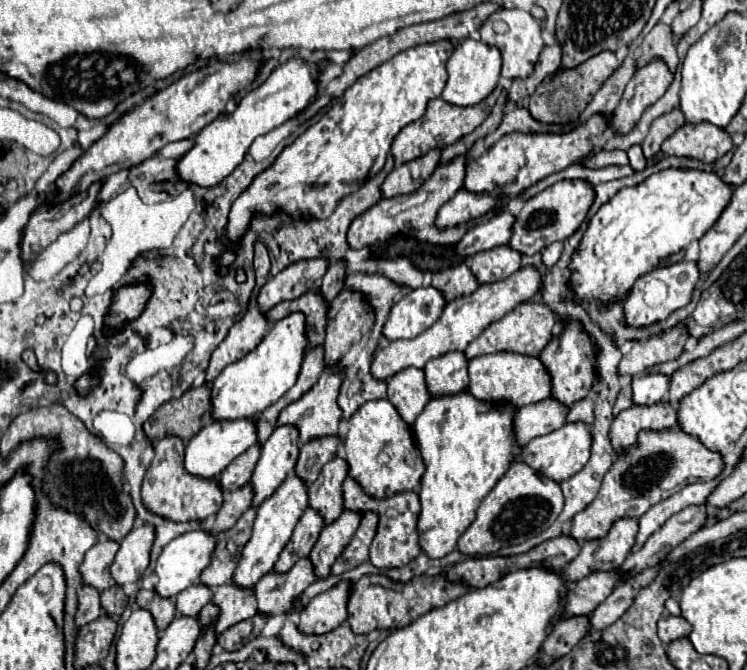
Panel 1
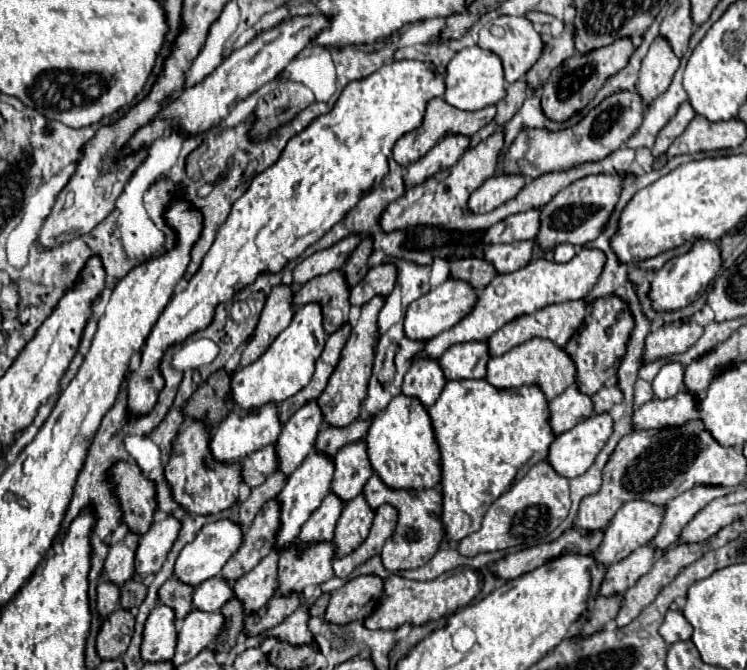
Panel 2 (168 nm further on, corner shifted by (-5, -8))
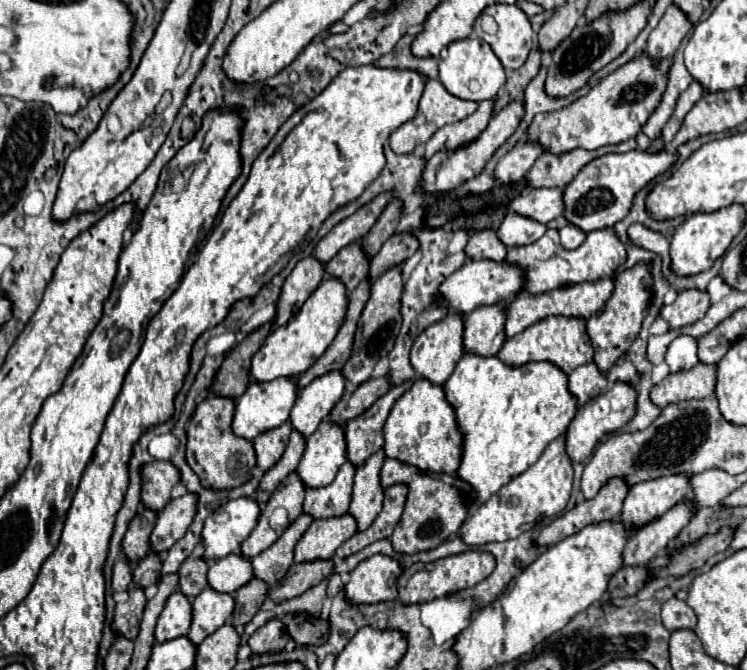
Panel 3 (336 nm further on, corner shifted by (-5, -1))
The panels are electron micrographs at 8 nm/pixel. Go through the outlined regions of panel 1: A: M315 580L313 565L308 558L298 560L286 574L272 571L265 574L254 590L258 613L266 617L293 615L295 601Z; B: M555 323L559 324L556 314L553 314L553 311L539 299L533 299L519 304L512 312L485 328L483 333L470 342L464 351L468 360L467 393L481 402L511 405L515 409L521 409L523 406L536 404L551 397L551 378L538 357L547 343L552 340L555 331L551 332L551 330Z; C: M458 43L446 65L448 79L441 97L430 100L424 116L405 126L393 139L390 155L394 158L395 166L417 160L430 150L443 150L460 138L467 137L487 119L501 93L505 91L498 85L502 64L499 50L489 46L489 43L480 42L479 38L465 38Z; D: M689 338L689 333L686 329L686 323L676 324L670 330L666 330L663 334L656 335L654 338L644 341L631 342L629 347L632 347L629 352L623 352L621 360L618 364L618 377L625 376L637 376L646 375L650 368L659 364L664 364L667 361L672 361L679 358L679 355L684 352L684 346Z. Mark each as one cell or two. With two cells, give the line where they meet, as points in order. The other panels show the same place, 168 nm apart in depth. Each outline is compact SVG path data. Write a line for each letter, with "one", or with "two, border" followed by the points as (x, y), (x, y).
A: one
B: two, border (537, 357), (515, 351), (494, 351), (477, 355), (468, 361)
C: two, border (497, 84), (483, 99), (473, 105), (456, 105), (440, 97)
D: one

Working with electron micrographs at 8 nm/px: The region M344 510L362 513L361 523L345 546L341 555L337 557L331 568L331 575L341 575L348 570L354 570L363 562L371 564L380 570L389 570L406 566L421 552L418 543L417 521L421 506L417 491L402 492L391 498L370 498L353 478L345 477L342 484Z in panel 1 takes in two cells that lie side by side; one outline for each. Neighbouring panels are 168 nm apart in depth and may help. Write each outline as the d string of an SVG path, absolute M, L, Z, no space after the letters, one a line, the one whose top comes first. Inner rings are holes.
M345 477L342 484L344 510L356 513L373 512L378 517L378 527L370 547L370 561L380 570L406 566L421 552L418 543L417 521L421 506L417 491L402 492L391 498L370 498L353 478Z
M373 512L362 513L361 523L359 523L357 531L341 555L337 557L337 561L334 562L331 575L341 575L348 570L354 570L363 562L370 561L370 547L377 527L377 514Z

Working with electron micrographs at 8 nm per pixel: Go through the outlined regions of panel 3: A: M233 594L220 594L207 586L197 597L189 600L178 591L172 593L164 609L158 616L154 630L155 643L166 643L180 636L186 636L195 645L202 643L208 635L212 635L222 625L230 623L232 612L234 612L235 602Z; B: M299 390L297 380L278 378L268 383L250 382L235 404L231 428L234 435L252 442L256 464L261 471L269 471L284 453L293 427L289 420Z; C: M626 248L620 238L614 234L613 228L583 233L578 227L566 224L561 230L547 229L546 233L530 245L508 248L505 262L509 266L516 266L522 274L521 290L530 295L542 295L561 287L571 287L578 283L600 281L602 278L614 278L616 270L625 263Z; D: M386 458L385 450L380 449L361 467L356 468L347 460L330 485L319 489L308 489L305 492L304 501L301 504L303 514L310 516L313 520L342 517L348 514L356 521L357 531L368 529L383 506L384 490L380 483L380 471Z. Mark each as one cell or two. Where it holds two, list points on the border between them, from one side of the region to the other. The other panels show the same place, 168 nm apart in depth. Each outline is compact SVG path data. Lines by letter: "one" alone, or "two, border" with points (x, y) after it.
A: two, border (191, 600), (191, 618), (186, 635)
B: two, border (288, 420), (258, 434), (252, 441)
C: two, border (559, 230), (559, 241), (569, 249), (575, 248), (580, 244), (586, 234)
D: two, border (357, 468), (352, 479), (352, 493), (347, 513)

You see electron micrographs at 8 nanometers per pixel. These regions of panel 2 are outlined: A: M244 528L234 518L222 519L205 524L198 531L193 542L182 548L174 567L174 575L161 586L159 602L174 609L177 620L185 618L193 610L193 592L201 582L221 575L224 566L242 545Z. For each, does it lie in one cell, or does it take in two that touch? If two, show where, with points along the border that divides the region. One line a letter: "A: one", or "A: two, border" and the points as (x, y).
A: two, border (174, 576), (185, 584), (195, 586)

